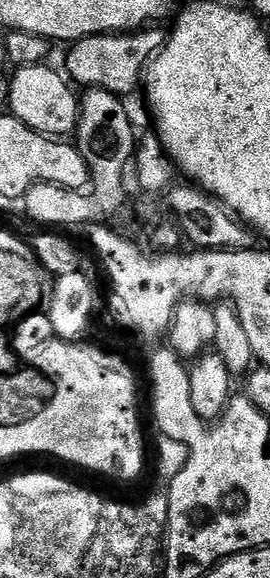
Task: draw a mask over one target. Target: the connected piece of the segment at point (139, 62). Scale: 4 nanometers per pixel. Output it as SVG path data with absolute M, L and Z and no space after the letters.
M141 29L114 35L91 35L85 39L77 39L67 48L67 78L73 84L81 83L81 88L84 89L100 87L115 95L128 97L139 83L141 86L149 63L162 50L165 42L165 32L160 32L160 29Z

